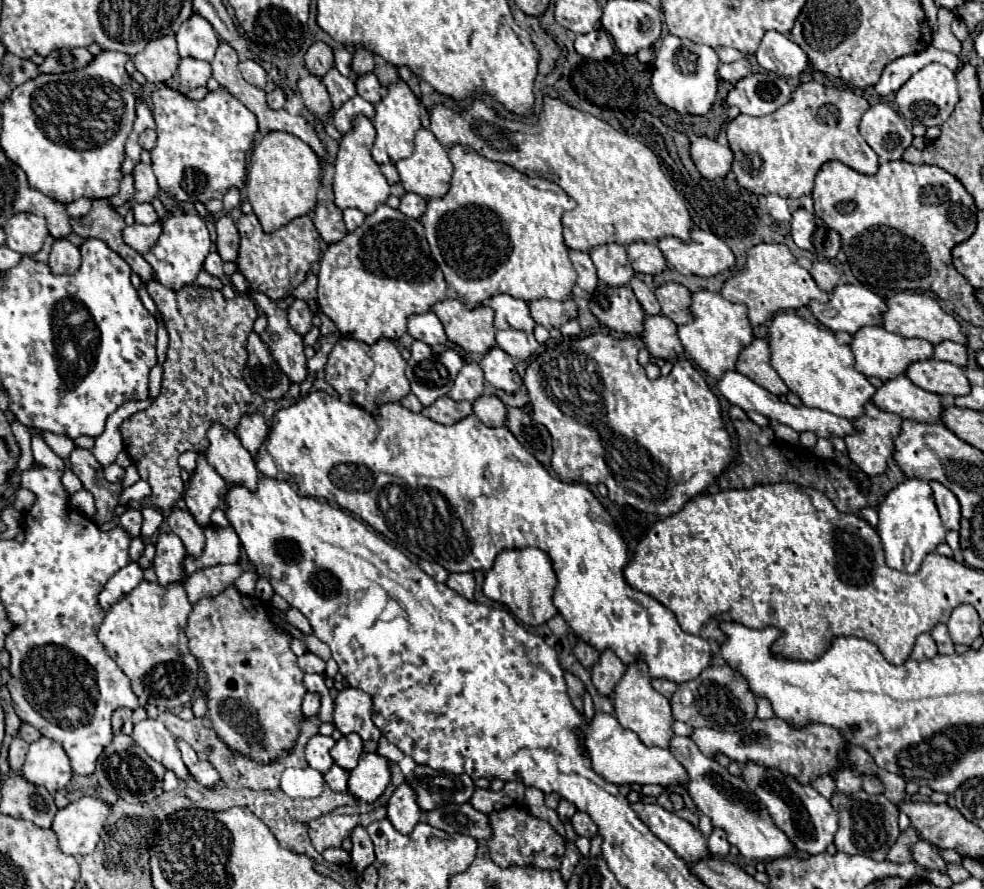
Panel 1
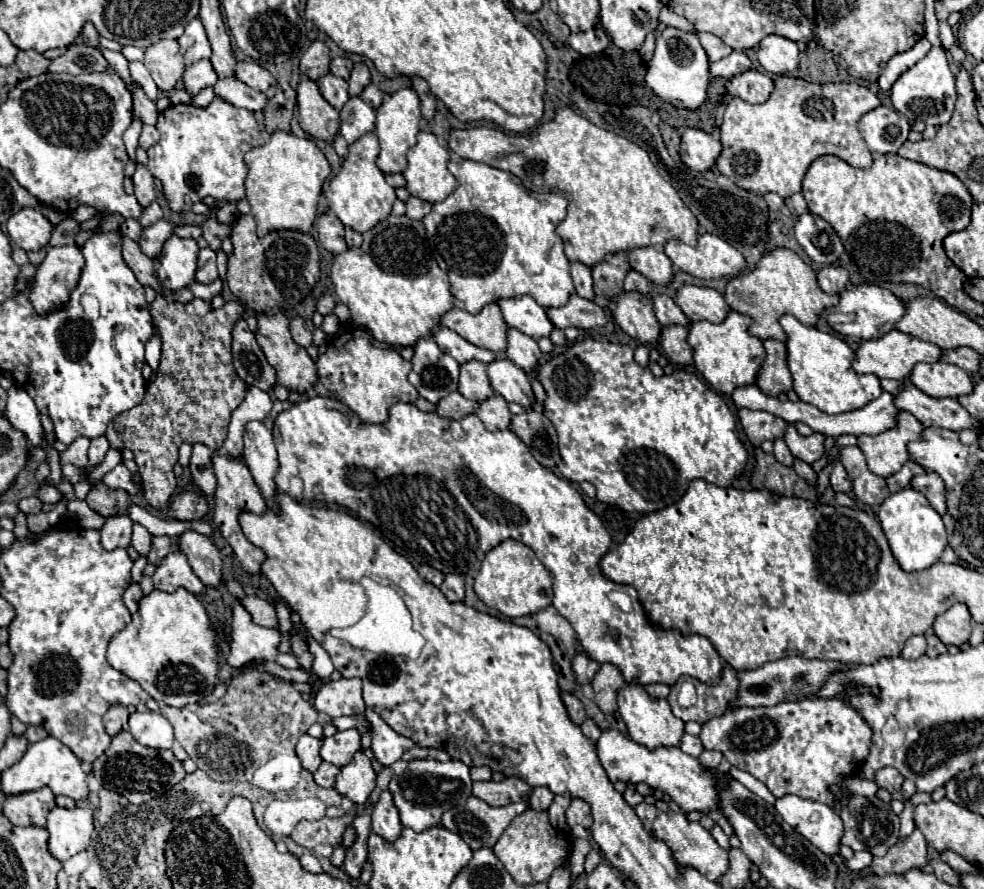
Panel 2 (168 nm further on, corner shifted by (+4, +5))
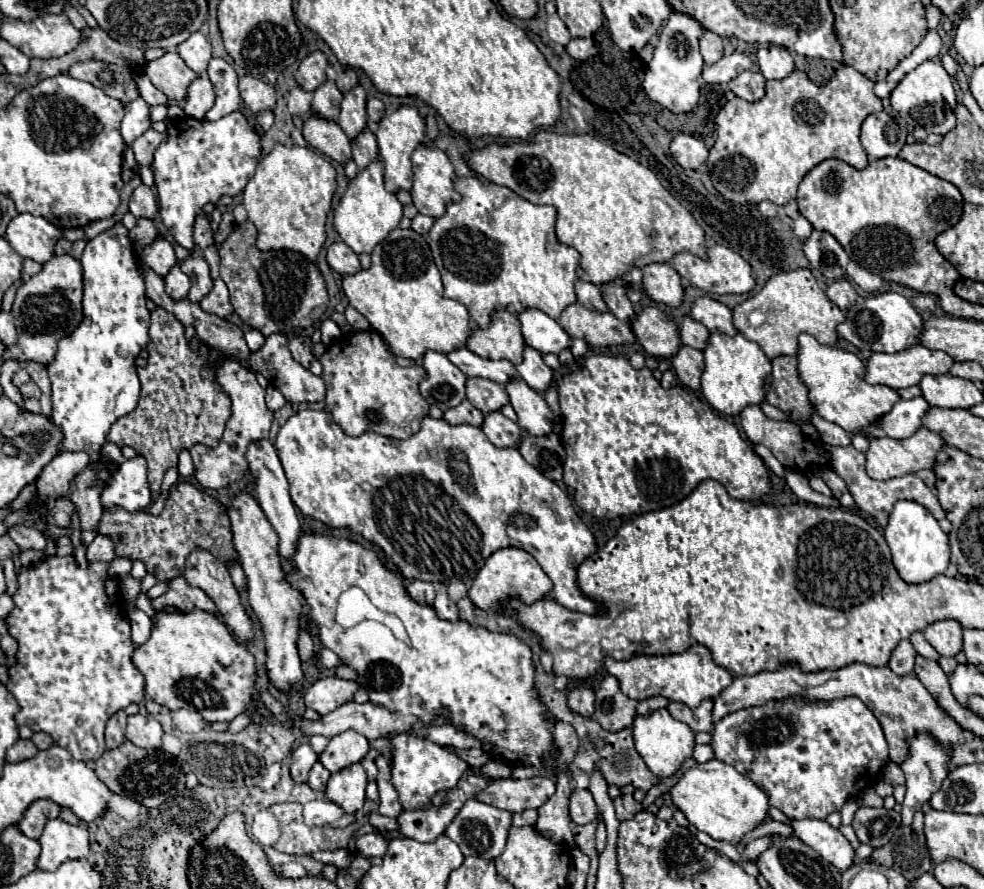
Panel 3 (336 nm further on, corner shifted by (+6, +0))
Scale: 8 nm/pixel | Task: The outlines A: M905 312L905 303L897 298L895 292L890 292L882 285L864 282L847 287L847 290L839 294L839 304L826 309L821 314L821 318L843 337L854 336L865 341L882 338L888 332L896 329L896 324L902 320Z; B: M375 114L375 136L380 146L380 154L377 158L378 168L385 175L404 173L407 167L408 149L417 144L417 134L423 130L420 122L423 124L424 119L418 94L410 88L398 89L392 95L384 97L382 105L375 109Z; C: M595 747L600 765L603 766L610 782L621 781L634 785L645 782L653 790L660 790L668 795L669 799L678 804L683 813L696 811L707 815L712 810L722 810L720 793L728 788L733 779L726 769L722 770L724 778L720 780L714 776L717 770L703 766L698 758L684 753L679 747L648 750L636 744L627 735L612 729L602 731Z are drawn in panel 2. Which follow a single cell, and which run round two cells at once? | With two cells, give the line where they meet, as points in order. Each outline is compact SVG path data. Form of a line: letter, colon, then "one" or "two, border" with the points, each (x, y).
A: one
B: one
C: one

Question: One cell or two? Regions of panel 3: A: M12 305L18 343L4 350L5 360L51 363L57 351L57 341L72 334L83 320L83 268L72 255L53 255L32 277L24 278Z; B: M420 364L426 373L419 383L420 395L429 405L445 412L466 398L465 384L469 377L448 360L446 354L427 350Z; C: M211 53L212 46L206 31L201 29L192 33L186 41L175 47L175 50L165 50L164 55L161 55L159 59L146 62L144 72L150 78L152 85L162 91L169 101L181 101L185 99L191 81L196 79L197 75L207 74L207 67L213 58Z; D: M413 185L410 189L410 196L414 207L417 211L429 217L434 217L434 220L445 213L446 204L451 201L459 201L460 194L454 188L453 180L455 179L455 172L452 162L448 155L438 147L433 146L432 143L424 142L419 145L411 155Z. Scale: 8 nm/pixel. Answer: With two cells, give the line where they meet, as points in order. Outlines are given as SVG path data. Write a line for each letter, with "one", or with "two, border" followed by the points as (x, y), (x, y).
A: one
B: one
C: two, border (175, 49), (175, 52), (197, 74)
D: one

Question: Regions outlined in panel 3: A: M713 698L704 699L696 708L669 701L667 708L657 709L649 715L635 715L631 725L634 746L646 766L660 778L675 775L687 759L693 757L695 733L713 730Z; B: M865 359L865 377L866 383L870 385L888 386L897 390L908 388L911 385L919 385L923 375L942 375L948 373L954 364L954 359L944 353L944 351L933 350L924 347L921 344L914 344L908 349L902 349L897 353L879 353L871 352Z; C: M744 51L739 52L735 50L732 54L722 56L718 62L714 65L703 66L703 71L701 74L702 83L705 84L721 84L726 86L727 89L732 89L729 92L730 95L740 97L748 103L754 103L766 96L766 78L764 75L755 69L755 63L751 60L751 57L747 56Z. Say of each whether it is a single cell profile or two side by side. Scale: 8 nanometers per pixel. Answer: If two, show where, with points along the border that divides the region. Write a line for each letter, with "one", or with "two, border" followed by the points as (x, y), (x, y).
A: two, border (667, 708), (675, 718), (681, 720), (694, 733)
B: one
C: two, border (753, 70), (743, 70), (726, 85)

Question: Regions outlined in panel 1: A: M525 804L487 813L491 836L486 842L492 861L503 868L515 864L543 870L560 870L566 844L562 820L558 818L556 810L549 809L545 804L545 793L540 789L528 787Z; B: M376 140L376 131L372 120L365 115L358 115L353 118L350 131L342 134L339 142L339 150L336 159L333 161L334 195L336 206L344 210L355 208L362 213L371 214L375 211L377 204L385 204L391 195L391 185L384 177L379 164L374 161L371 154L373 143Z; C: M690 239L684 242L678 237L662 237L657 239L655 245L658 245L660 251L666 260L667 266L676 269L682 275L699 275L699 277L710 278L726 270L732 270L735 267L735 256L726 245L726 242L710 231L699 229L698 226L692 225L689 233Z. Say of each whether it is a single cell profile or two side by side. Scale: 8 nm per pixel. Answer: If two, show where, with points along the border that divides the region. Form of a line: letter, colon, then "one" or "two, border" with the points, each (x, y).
A: two, border (526, 806), (526, 809), (532, 815), (546, 819), (563, 838)
B: one
C: one

